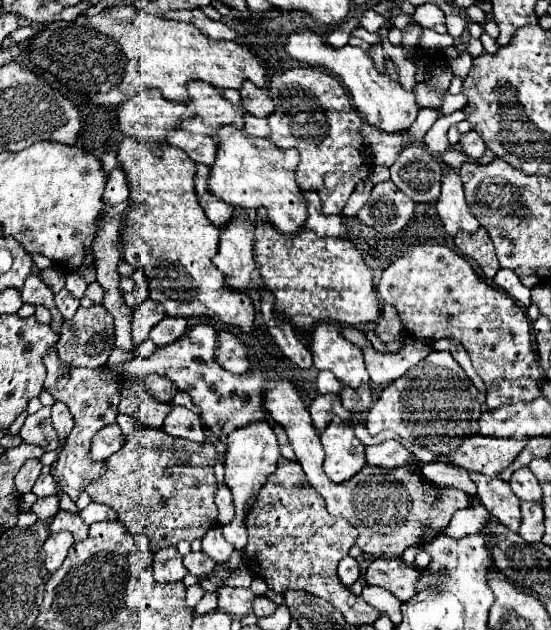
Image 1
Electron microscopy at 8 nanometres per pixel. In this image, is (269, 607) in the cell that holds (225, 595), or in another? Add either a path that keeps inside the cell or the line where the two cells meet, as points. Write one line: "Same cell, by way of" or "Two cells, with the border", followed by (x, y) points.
Two cells, with the border (252, 612), (251, 609), (253, 608), (254, 598), (256, 598), (256, 596), (265, 594)

